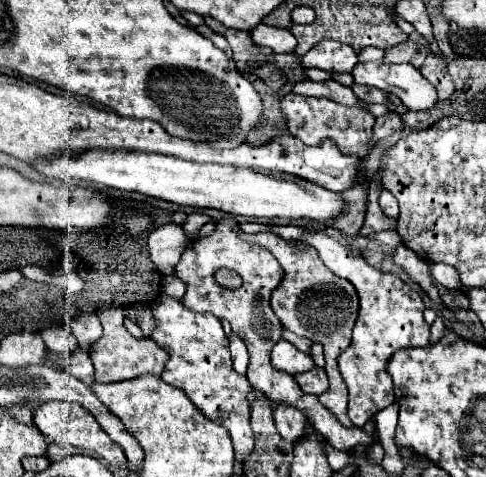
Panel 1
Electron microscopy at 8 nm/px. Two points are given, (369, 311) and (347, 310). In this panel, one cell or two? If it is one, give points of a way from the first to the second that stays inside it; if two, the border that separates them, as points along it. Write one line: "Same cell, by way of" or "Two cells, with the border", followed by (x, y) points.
Two cells, with the border (334, 273), (339, 277), (347, 279), (347, 281), (350, 281), (355, 286), (360, 301), (358, 317), (352, 330), (352, 339), (349, 347), (345, 350)

